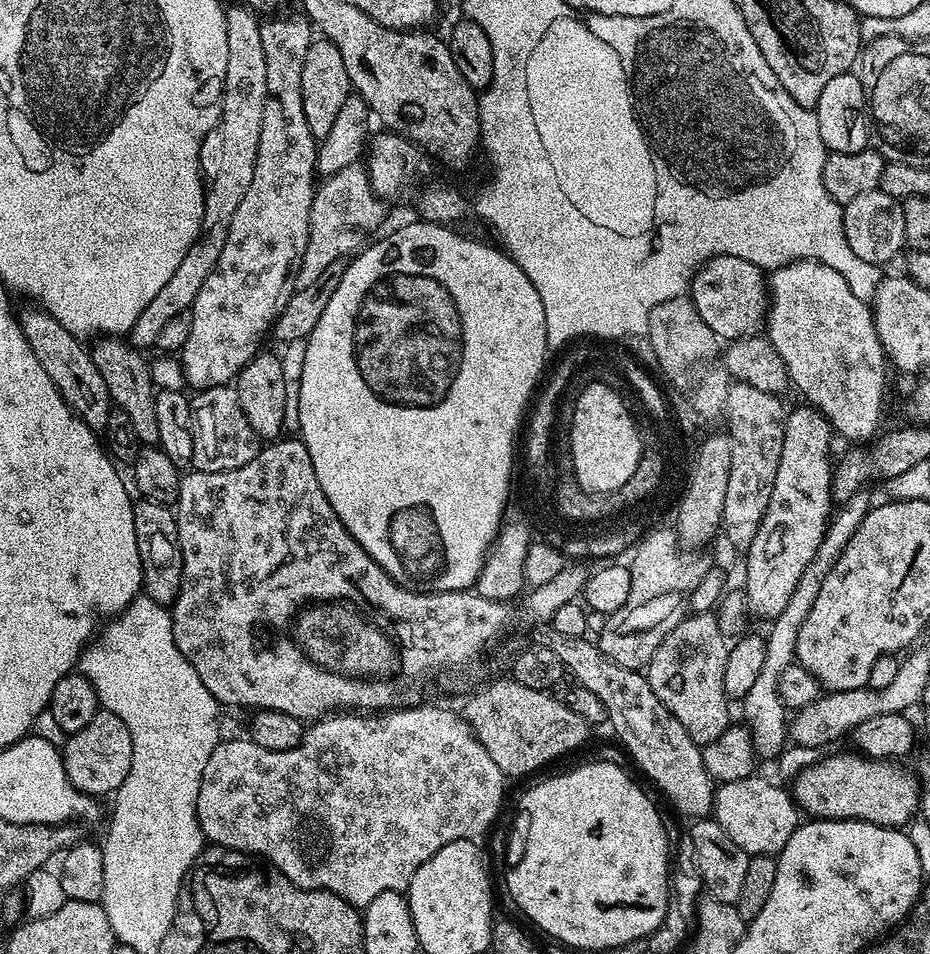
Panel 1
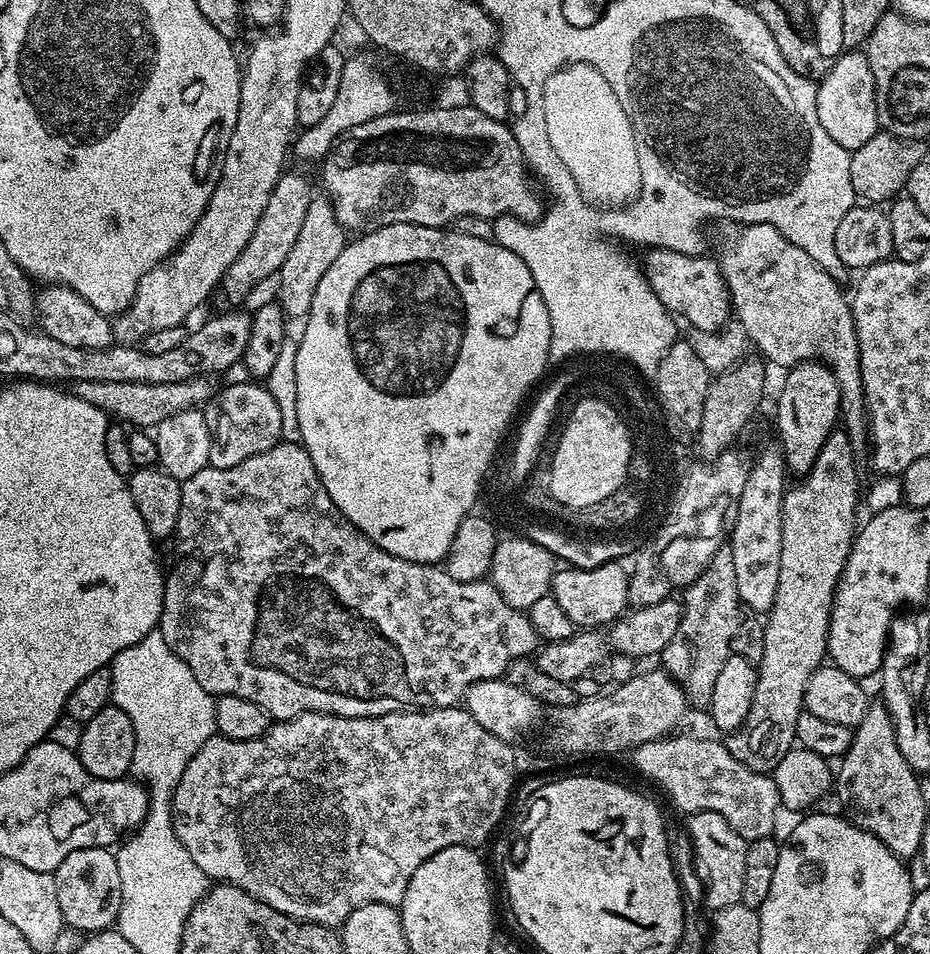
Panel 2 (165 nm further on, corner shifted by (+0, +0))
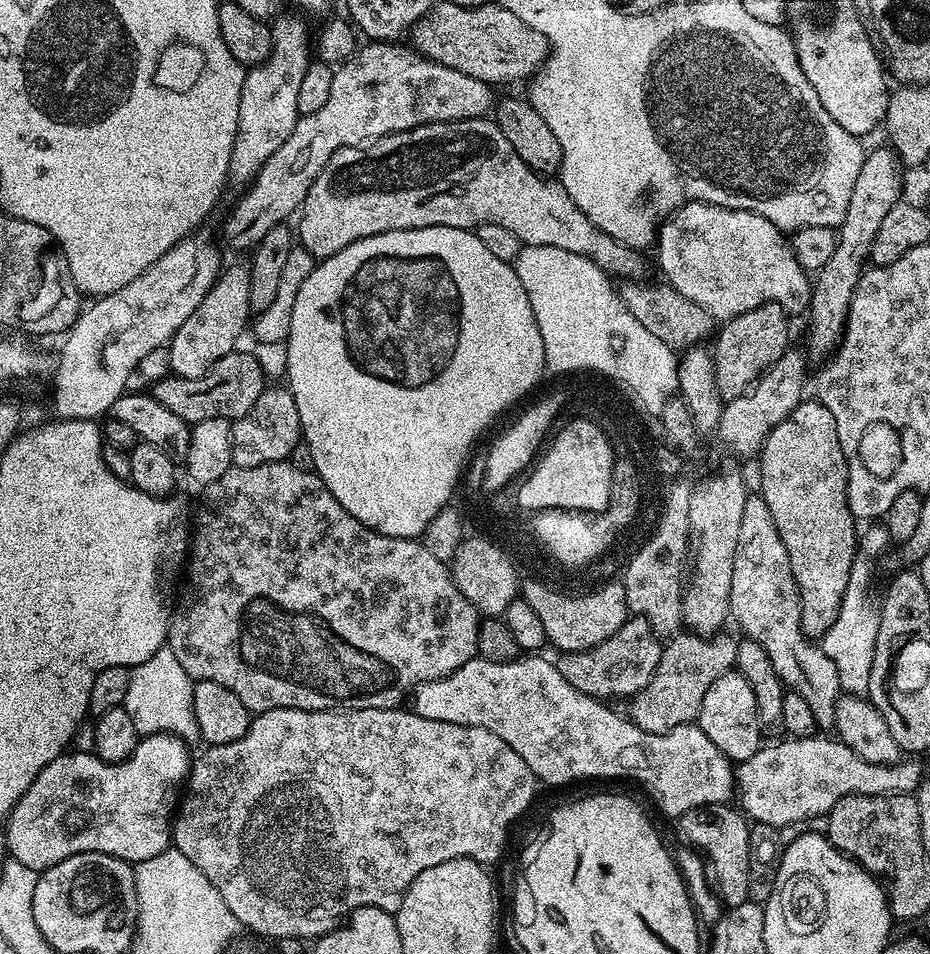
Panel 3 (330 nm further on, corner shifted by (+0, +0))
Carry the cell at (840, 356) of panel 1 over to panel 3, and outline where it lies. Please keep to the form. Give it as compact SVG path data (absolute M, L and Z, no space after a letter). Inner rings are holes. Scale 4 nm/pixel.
M707 202L681 204L668 220L659 225L658 239L654 249L660 255L663 279L681 292L690 302L698 302L713 318L720 322L733 320L746 310L754 310L763 304L781 304L789 314L803 313L812 299L812 284L809 273L805 272L794 258L791 243L785 233L766 218L753 212L737 208L719 208Z

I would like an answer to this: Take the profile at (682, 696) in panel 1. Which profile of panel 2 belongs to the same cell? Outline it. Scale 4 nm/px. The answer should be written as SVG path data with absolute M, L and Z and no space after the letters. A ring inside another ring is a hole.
M731 547L719 548L714 558L702 570L702 574L683 596L682 618L674 638L664 647L658 660L663 671L680 683L680 689L688 695L689 705L707 709L714 694L714 681L722 671L726 658L732 655L732 639L738 634L742 619L742 605L738 594L738 578L734 574L734 558Z

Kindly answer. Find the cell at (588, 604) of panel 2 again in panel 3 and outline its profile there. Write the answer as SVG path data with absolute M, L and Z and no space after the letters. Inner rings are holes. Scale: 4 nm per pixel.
M524 580L522 584L522 598L530 602L534 614L542 621L542 630L546 630L546 638L551 647L556 647L557 653L585 652L610 638L630 618L626 590L623 583L602 583L602 591L593 596L584 597L582 600L567 600L566 591L555 592L551 583L534 581L529 583Z

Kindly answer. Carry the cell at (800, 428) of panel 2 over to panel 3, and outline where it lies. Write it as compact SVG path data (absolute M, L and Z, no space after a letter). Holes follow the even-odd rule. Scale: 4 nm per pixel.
M888 146L876 148L873 152L871 149L864 157L862 170L858 170L858 178L854 181L854 190L850 190L850 202L846 206L846 218L838 225L836 249L834 254L830 254L830 262L826 262L826 266L815 273L812 299L806 309L806 316L809 316L806 352L813 361L823 361L844 337L850 302L854 298L860 275L869 263L874 234L878 234L878 226L882 226L892 207L901 203L900 171L900 158Z

